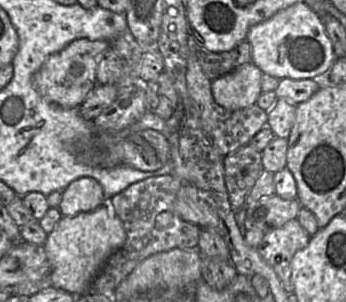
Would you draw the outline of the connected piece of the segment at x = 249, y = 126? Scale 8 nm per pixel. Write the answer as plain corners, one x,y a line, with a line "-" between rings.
192,33
188,36
188,57
186,69
187,89
191,98
197,103
200,109
201,126
212,138
212,141
222,156
250,143
254,135
267,124
267,112
257,104
250,107
228,111
221,107
213,98
211,90
211,80
204,74
199,60
199,45

